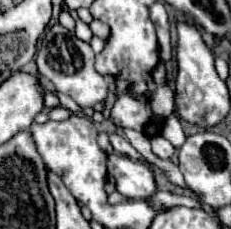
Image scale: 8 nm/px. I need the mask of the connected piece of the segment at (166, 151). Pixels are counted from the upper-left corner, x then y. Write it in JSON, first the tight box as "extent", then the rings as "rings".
{"extent":[151,135,175,159],"rings":[[[155,135],[151,139],[151,147],[153,147],[153,153],[157,157],[161,157],[161,159],[171,159],[173,153],[175,153],[175,147],[165,137],[161,137],[161,135]]]}

